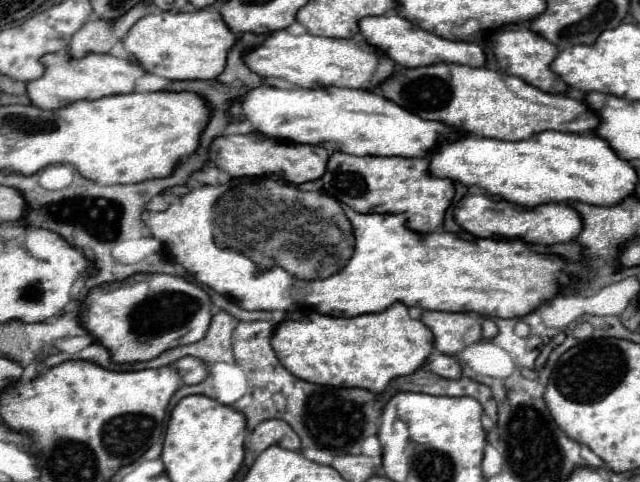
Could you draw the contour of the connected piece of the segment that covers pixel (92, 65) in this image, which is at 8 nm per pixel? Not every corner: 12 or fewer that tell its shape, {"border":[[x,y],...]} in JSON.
{"border":[[43,55],[25,85],[31,105],[133,93],[145,71],[129,59]]}

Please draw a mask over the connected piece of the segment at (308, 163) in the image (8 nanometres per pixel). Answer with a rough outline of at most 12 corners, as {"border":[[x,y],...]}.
{"border":[[215,137],[209,161],[229,177],[279,175],[301,185],[325,173],[317,145]]}

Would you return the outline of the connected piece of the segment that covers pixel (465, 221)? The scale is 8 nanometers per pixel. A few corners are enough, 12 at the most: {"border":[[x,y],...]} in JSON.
{"border":[[465,195],[453,209],[475,237],[555,245],[581,233],[565,203],[533,209],[487,195]]}

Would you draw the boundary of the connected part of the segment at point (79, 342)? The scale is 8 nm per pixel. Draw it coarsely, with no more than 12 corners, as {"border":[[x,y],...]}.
{"border":[[89,335],[67,337],[55,343],[63,353],[77,353],[93,343]]}

